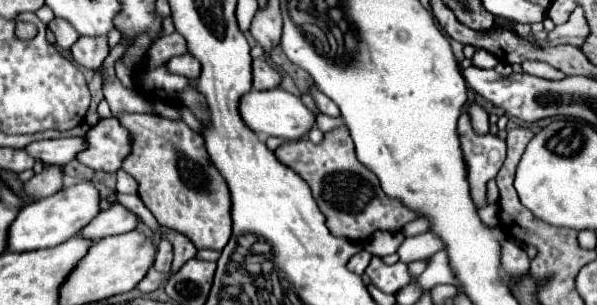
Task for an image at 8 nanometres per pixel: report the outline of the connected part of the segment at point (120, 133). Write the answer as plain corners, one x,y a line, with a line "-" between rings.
100,119
84,137
86,149
76,155
76,161
94,171
118,171
122,159
128,155
128,131
118,119

